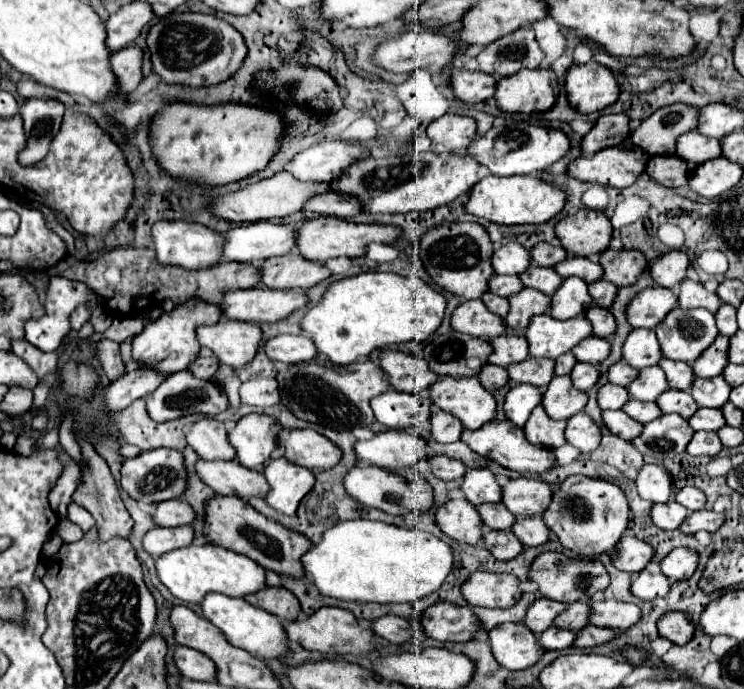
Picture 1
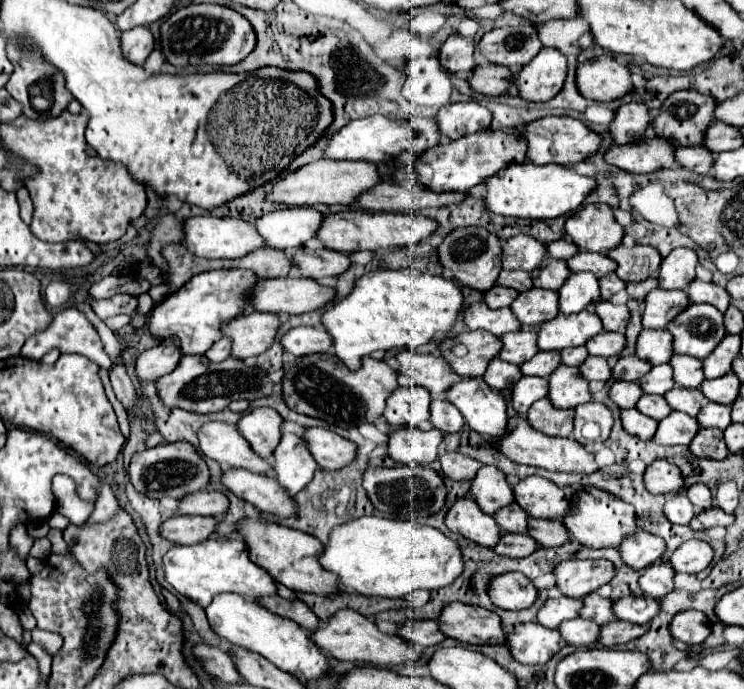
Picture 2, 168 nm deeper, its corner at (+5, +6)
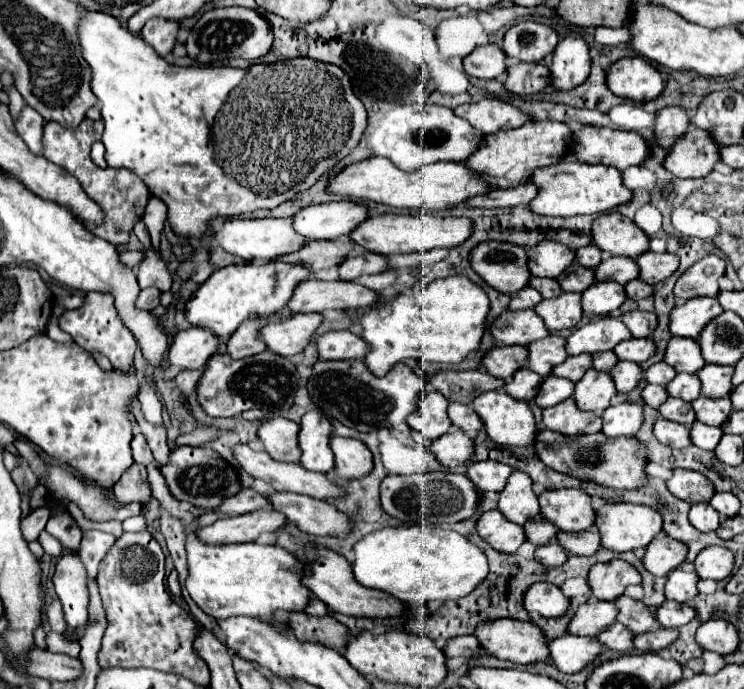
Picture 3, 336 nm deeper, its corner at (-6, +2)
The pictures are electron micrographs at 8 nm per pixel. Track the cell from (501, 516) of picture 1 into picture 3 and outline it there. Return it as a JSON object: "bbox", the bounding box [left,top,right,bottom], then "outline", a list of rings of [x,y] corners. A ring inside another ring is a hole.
{"bbox":[524,517,558,547],"outline":[[[534,517],[532,521],[526,521],[524,525],[526,537],[530,543],[534,543],[536,547],[548,545],[556,535],[558,535],[558,527],[554,527],[550,521],[546,521],[544,517]]]}

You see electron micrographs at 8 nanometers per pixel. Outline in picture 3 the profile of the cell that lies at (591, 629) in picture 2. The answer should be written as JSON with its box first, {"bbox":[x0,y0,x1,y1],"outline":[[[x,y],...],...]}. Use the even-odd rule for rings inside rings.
{"bbox":[596,623,634,651],"outline":[[[622,623],[612,625],[612,629],[604,629],[596,639],[614,651],[630,651],[634,647],[634,633],[630,633]]]}

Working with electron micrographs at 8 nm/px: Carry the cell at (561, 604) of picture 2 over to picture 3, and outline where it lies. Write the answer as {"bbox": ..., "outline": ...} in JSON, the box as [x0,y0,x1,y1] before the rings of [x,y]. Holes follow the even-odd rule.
{"bbox":[568,599,618,635],"outline":[[[590,599],[588,603],[580,605],[576,615],[570,619],[568,633],[572,635],[598,635],[606,627],[616,621],[618,607],[614,601],[598,601]]]}

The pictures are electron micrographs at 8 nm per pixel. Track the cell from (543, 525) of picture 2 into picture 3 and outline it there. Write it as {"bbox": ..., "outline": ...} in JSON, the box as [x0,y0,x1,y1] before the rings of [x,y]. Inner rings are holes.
{"bbox":[558,527,602,555],"outline":[[[596,527],[588,529],[588,533],[558,533],[558,541],[560,545],[564,545],[566,549],[570,549],[570,553],[574,555],[594,555],[596,551],[602,549],[602,543],[600,543],[600,533]]]}

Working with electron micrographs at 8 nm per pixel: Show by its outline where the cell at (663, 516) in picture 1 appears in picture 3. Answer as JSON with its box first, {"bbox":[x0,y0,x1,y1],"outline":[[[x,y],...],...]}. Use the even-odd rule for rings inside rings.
{"bbox":[690,503,720,533],"outline":[[[696,503],[690,509],[690,521],[696,529],[710,533],[720,527],[720,513],[710,503]]]}

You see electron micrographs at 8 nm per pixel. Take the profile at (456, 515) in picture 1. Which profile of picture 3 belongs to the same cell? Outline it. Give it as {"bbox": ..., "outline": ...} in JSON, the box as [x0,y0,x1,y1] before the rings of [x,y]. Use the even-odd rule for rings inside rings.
{"bbox":[478,509,526,553],"outline":[[[498,509],[486,511],[478,521],[478,533],[500,553],[516,553],[526,541],[524,527],[508,521]]]}

